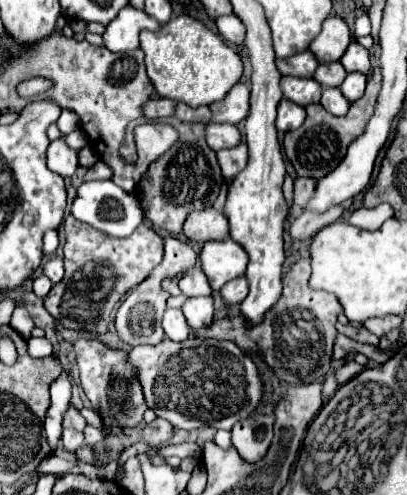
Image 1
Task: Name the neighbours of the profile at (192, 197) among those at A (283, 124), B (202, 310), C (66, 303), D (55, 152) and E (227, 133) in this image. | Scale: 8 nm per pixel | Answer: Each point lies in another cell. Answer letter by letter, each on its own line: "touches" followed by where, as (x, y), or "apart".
A: apart
B: apart
C: touches (152, 225)
D: apart
E: touches (206, 141)

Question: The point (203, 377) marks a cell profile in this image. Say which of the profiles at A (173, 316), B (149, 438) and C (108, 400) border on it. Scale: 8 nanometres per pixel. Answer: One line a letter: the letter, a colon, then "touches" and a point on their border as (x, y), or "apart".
A: touches (176, 340)
B: touches (168, 421)
C: touches (138, 377)

